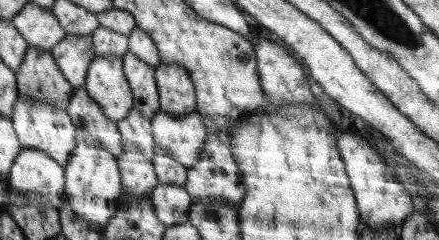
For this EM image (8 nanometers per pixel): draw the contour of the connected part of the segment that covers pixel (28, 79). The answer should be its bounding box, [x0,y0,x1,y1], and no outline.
[16,47,75,108]

